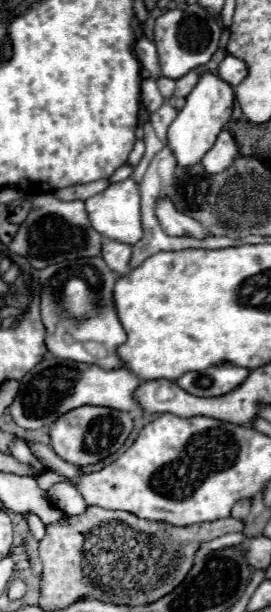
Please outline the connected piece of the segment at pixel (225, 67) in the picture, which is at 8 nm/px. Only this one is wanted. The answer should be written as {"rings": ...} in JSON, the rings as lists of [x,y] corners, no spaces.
{"rings":[[[226,55],[222,59],[222,63],[218,65],[218,77],[232,87],[236,87],[246,77],[246,73],[248,73],[248,69],[246,69],[244,61],[240,61],[238,57],[232,57],[232,55]]]}

